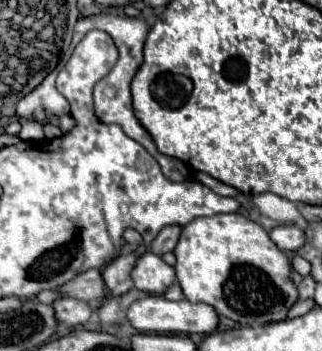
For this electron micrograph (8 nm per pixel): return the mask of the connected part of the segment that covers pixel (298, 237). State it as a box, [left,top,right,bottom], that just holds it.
[269,224,305,252]

